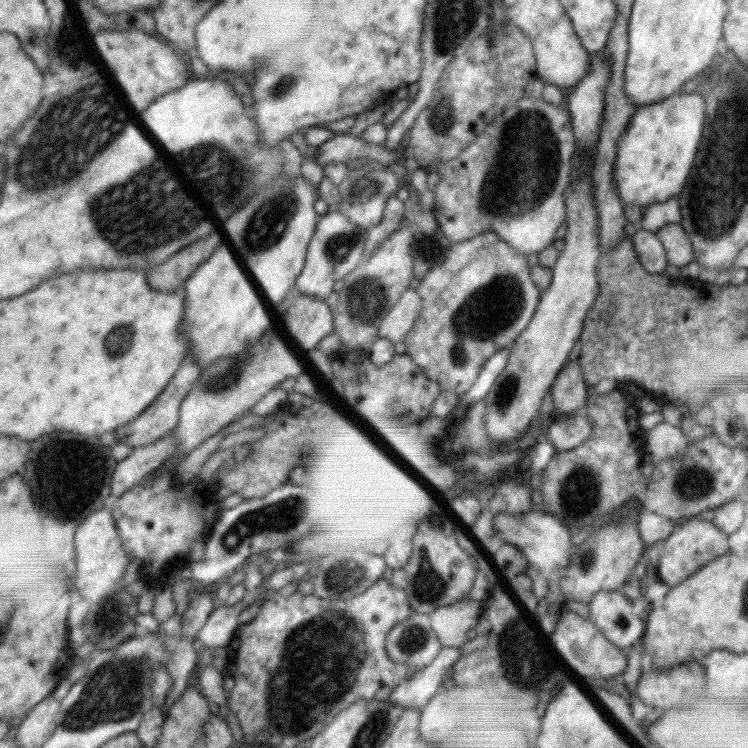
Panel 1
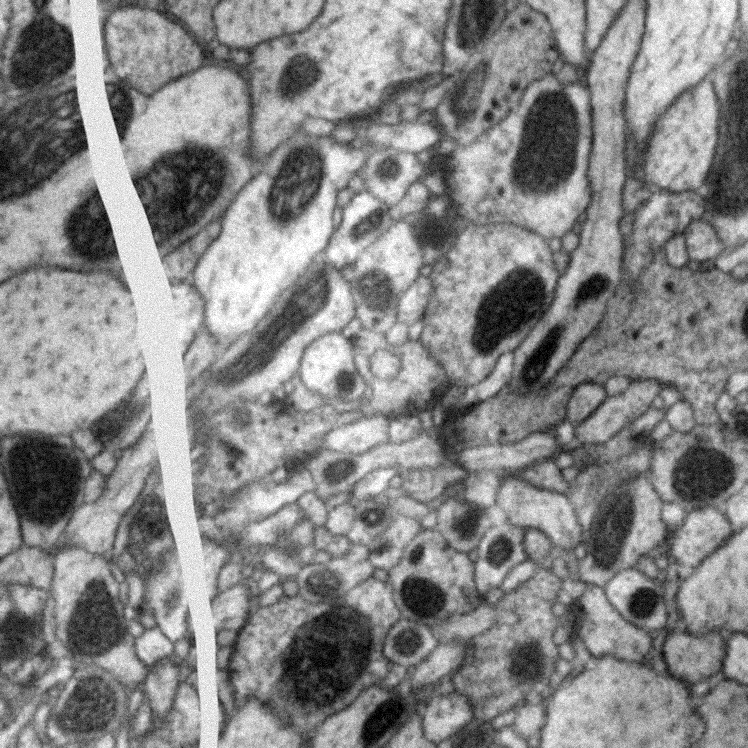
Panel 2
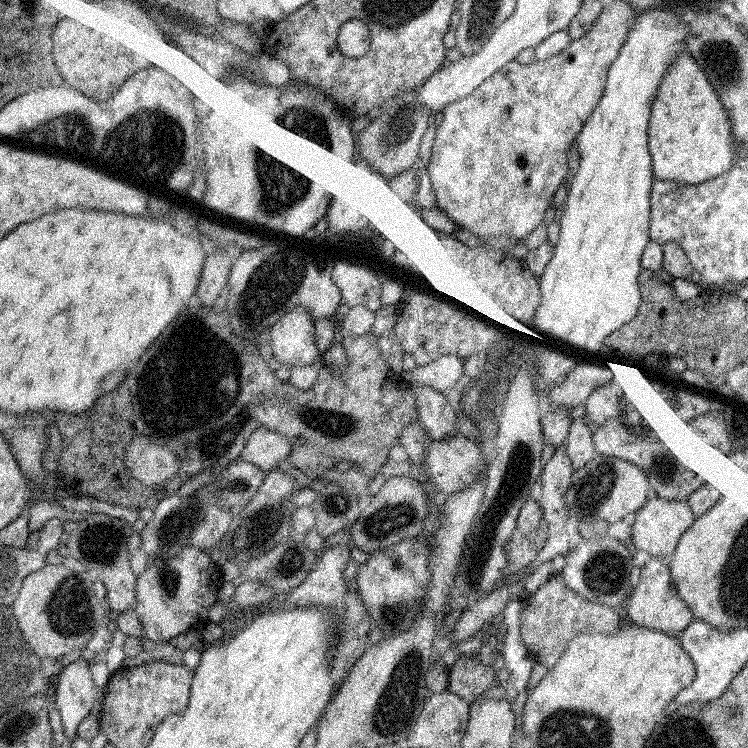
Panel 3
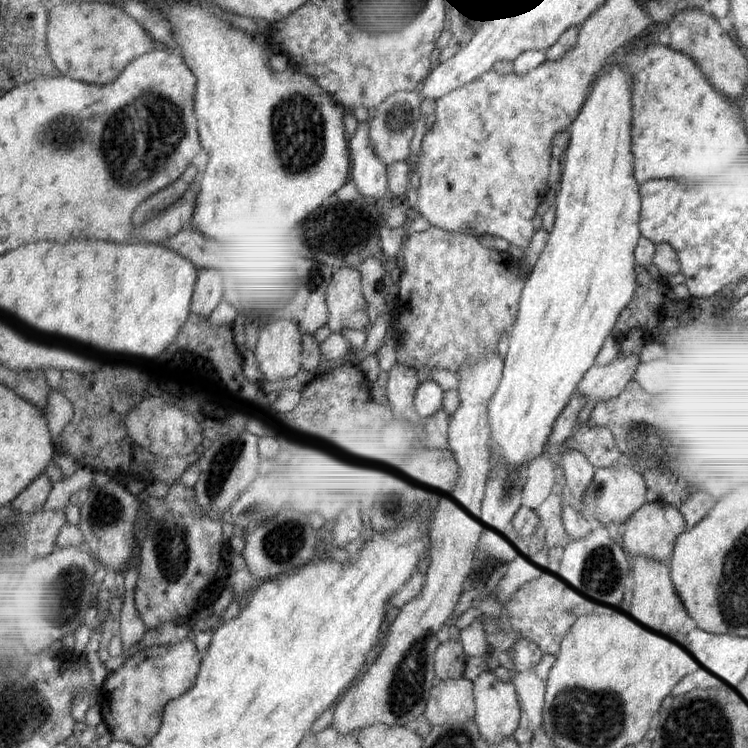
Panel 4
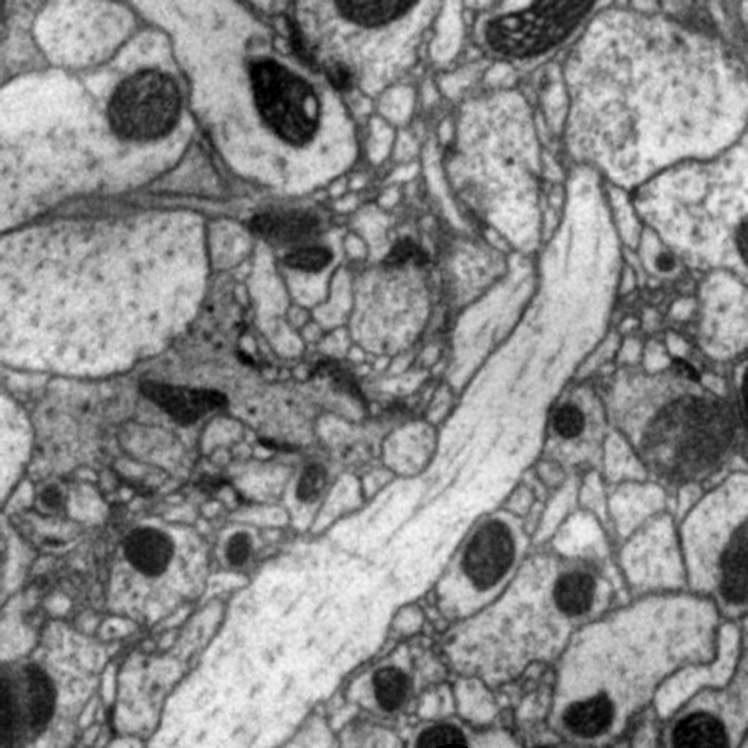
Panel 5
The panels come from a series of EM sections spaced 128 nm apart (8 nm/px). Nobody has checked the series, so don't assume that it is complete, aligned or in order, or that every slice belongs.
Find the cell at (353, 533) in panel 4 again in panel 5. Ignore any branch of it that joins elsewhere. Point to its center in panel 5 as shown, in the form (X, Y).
(345, 497)

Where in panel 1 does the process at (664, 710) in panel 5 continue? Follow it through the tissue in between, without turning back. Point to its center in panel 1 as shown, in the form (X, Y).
(728, 675)

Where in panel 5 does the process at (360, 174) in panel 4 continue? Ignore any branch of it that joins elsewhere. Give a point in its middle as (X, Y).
(377, 148)

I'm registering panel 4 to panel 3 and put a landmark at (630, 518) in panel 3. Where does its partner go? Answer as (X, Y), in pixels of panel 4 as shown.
(630, 528)

